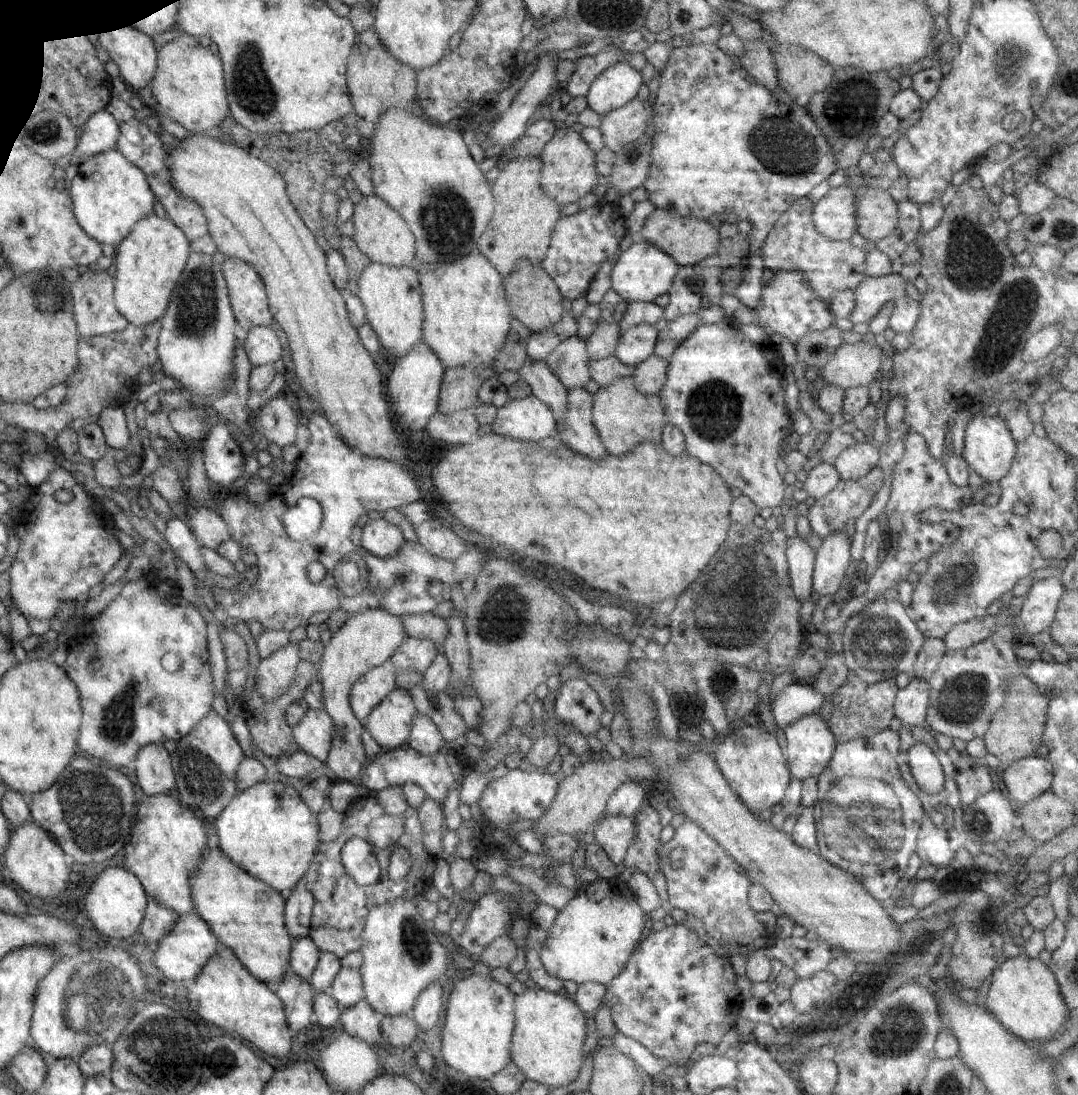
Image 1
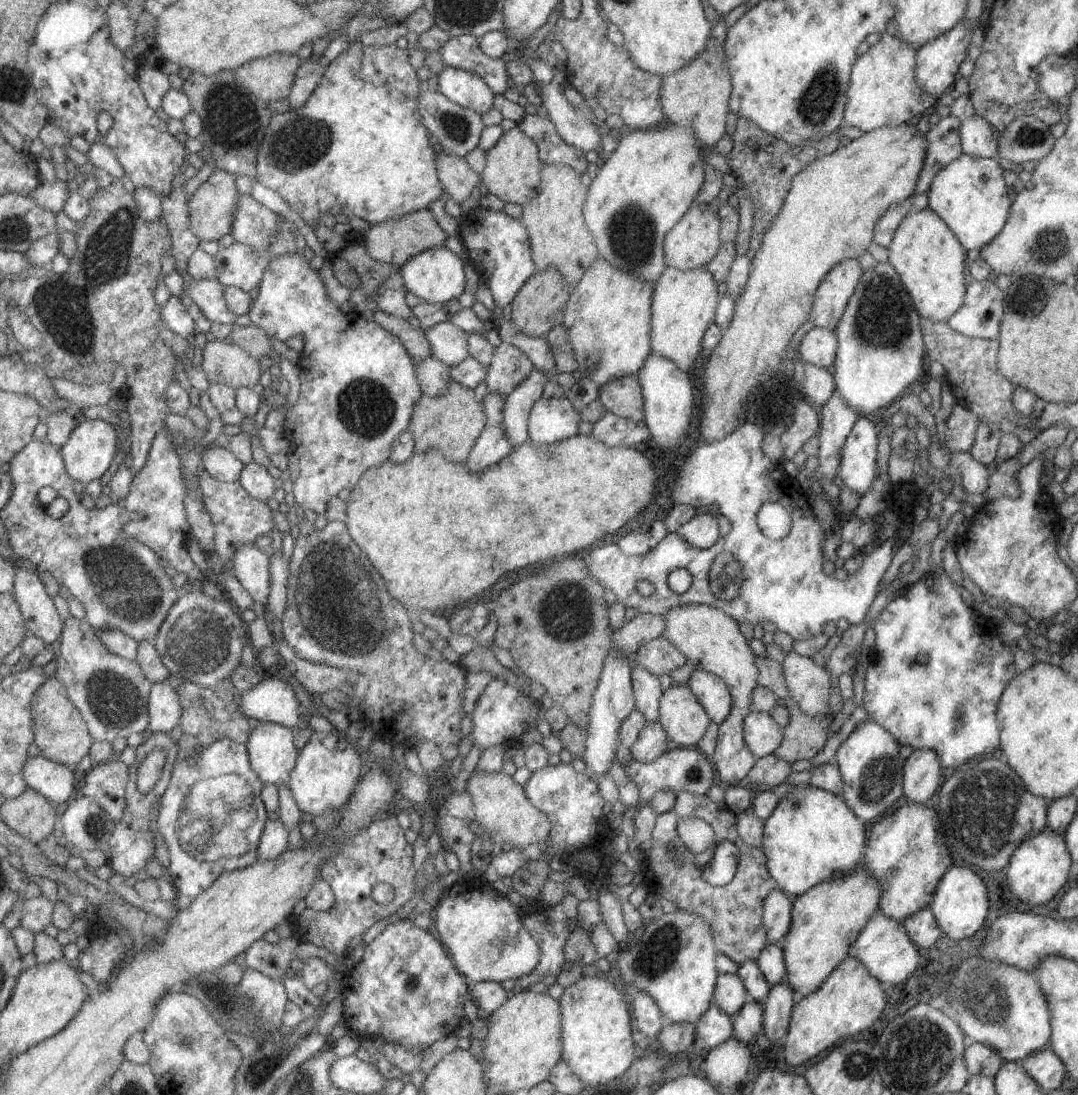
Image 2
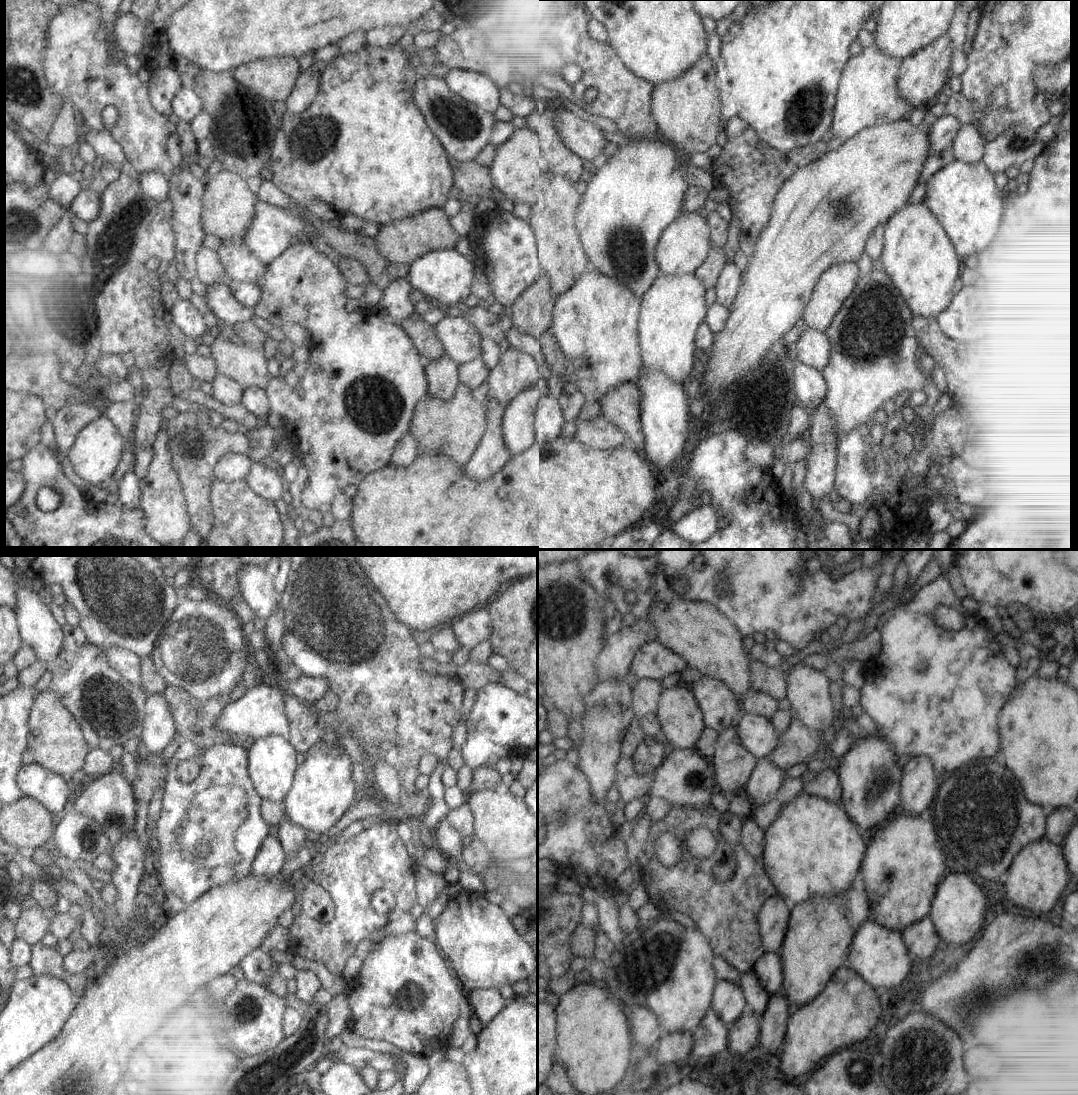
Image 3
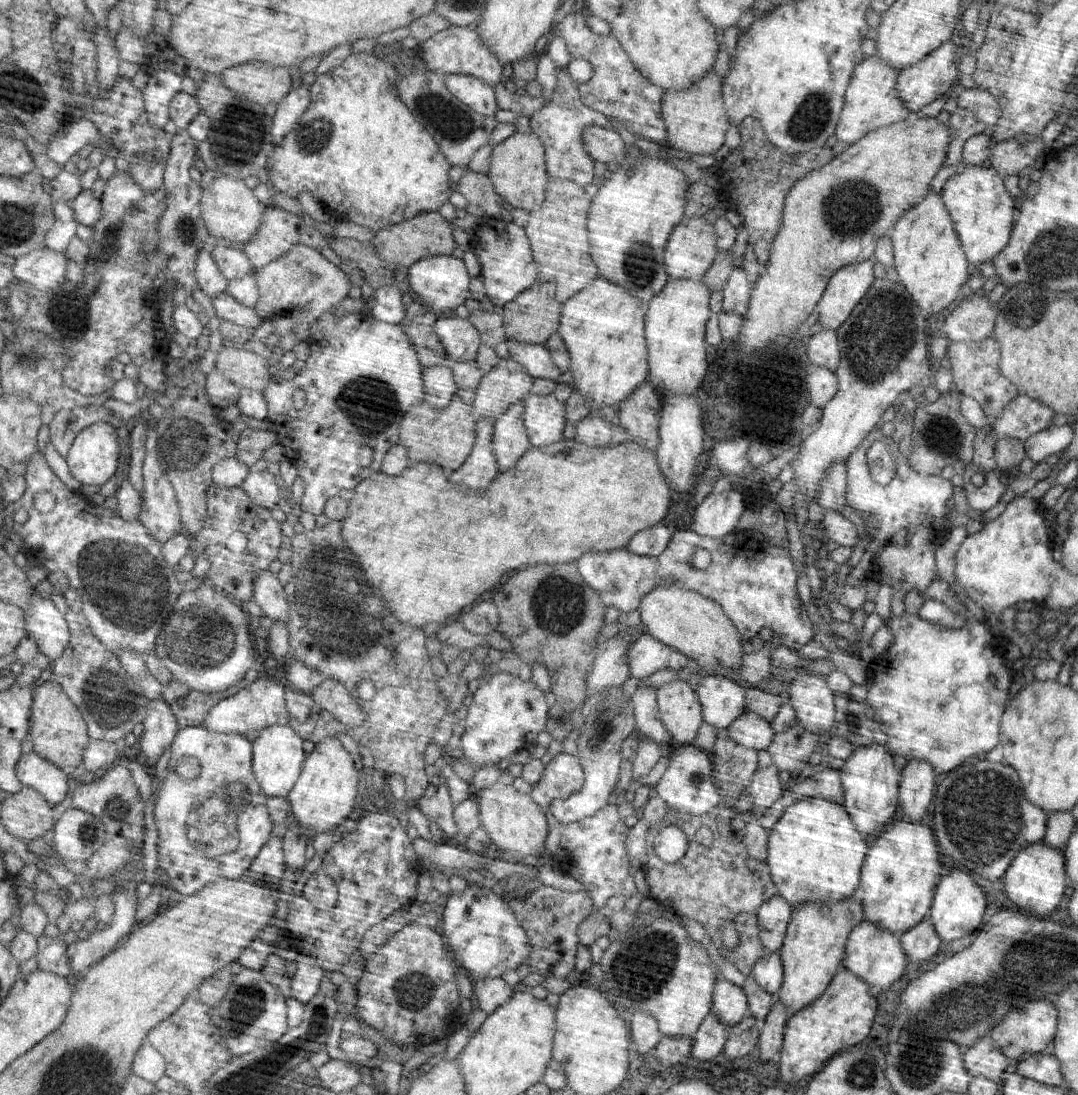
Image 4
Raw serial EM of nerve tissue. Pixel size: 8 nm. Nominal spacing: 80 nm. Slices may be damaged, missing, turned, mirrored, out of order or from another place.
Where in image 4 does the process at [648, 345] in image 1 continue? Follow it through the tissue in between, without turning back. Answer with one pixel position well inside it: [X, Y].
[460, 340]

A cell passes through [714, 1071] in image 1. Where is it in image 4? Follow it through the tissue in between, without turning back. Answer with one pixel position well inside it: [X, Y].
[338, 1076]

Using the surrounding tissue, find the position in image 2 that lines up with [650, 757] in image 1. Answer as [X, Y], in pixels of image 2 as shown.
[427, 757]

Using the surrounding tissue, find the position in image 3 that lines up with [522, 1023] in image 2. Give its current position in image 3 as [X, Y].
[519, 1032]

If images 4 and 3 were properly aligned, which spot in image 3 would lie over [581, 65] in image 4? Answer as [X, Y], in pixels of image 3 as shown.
[572, 66]

